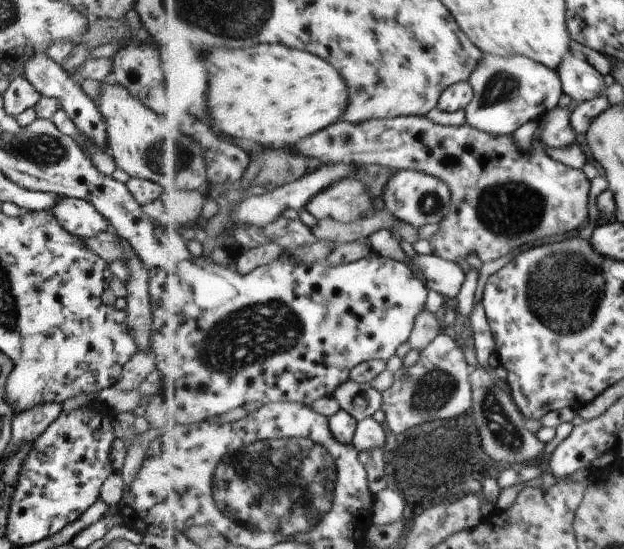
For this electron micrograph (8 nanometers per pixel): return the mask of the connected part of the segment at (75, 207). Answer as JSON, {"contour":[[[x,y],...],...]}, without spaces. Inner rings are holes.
{"contour":[[[60,197],[50,211],[59,225],[73,237],[85,239],[109,228],[106,219],[88,201]]]}

